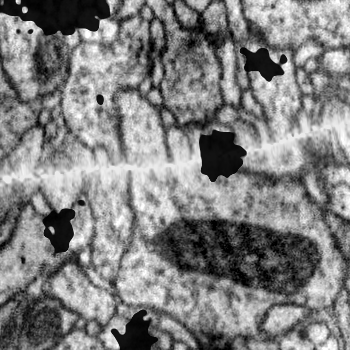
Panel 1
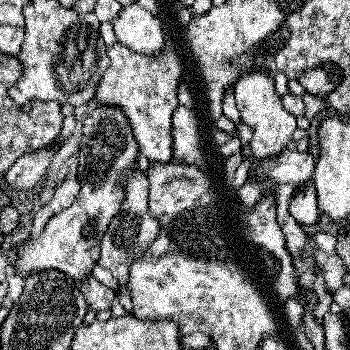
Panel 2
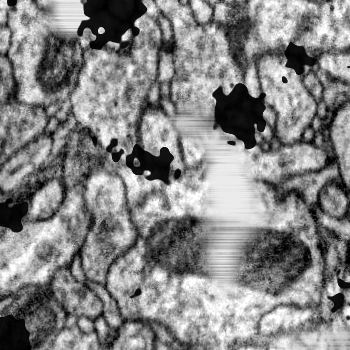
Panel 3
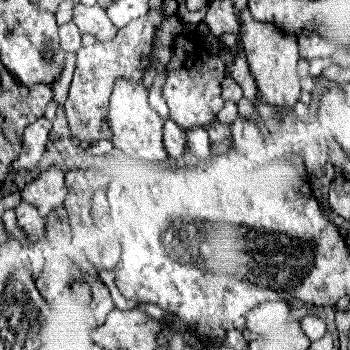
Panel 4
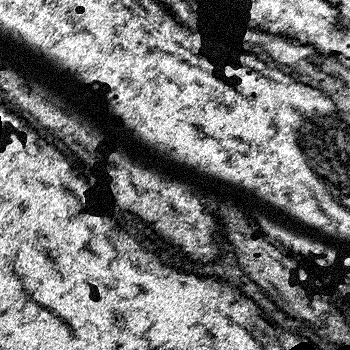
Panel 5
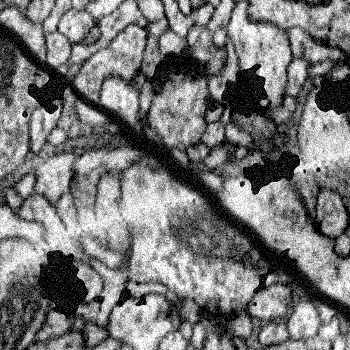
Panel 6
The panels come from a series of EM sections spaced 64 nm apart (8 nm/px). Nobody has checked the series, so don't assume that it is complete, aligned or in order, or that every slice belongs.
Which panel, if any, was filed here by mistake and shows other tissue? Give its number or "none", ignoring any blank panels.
5

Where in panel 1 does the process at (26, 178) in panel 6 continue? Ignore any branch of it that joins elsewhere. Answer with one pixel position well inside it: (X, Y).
(3, 232)

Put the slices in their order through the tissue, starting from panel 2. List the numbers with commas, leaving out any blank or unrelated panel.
2, 3, 1, 4, 6

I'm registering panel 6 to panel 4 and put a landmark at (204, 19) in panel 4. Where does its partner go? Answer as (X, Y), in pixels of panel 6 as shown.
(199, 27)

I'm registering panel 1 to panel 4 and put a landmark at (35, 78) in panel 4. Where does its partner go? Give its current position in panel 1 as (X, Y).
(33, 76)

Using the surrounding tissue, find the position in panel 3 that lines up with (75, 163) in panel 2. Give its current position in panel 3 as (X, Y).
(54, 171)

